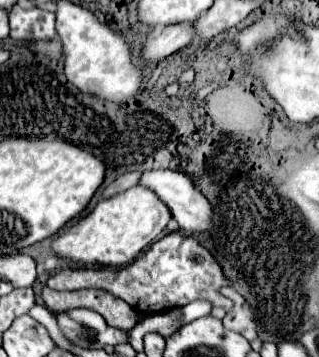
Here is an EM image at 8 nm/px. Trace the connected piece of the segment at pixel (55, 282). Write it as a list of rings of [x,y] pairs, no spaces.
[[[171,233],[155,241],[145,253],[141,253],[131,265],[123,269],[63,269],[51,275],[47,285],[55,291],[103,289],[127,301],[139,315],[153,315],[161,311],[165,313],[197,299],[211,301],[213,307],[223,307],[225,311],[231,311],[233,307],[233,303],[219,293],[219,287],[229,285],[221,273],[219,263],[193,237],[179,233]]]

